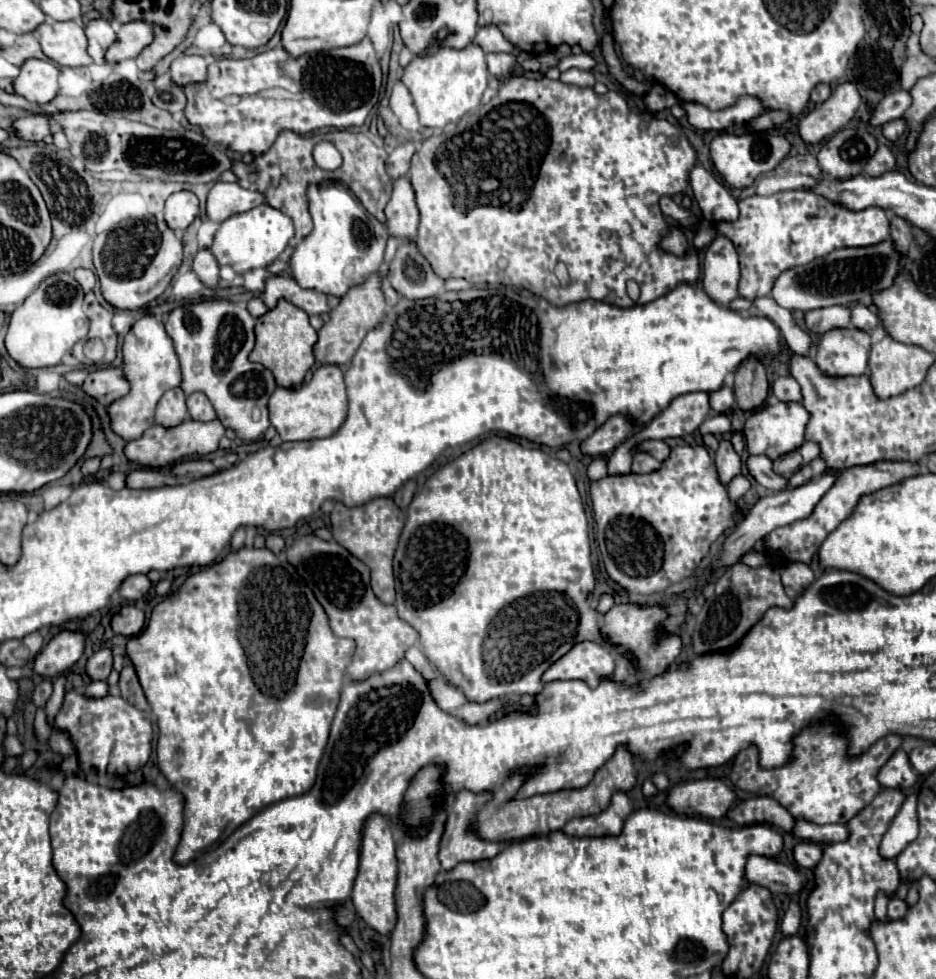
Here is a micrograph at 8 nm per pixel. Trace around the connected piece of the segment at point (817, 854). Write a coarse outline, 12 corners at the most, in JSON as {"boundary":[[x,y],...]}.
{"boundary":[[798,843],[794,859],[800,867],[814,869],[824,847],[818,843]]}

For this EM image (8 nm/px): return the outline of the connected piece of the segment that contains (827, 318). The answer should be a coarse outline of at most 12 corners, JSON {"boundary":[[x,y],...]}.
{"boundary":[[836,305],[804,313],[808,331],[850,325],[850,309]]}

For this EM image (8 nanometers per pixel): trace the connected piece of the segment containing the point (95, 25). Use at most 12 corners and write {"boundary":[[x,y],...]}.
{"boundary":[[104,19],[84,25],[94,63],[116,41],[114,27]]}

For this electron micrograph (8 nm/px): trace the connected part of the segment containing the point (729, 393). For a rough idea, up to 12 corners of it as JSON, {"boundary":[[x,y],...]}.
{"boundary":[[732,387],[718,391],[718,413],[726,413],[734,403]]}

